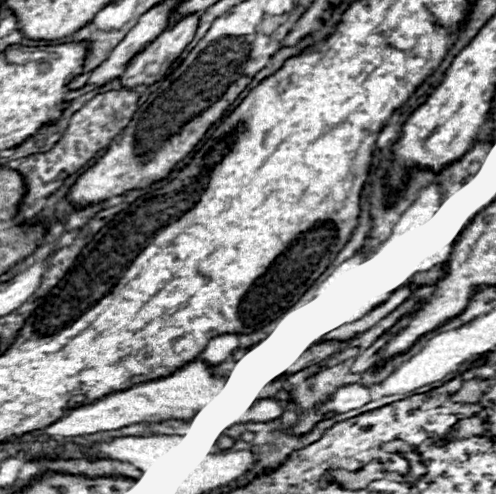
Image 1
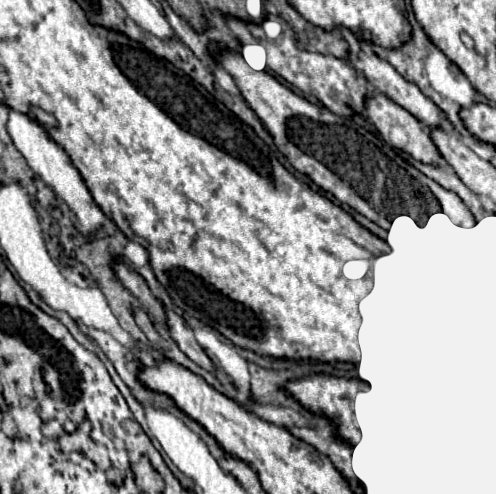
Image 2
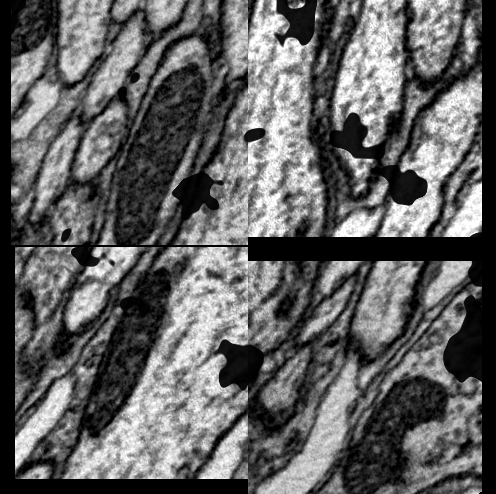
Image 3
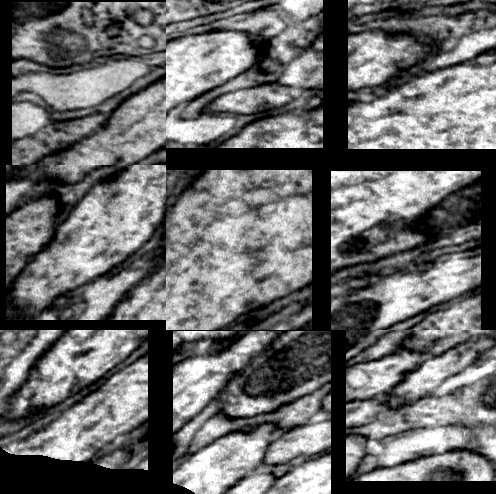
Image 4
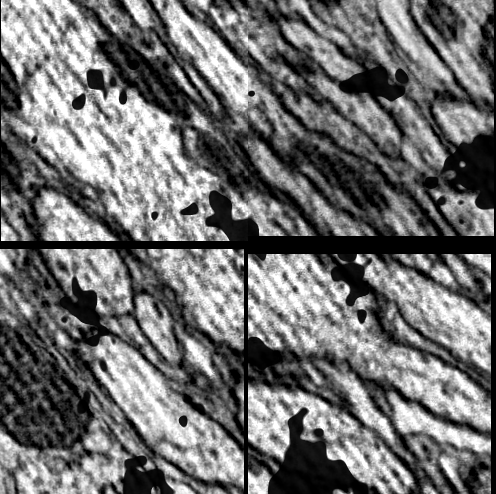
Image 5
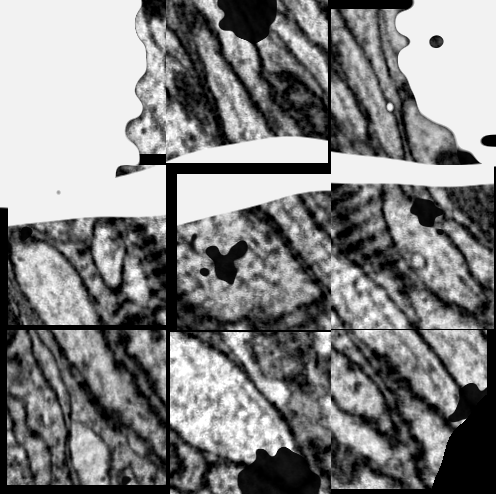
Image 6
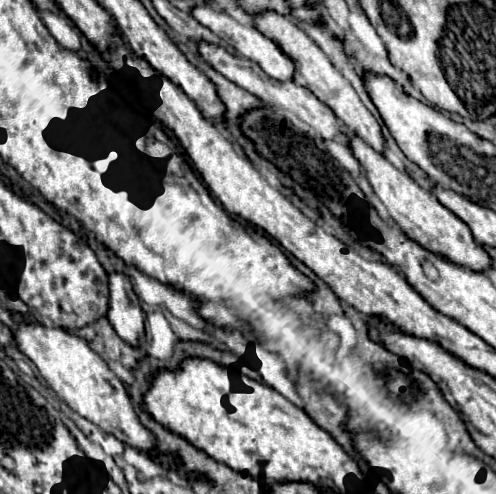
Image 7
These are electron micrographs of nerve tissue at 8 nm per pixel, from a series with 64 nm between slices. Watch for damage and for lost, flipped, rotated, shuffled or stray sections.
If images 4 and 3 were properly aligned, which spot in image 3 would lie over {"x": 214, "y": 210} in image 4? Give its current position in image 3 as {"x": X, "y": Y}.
{"x": 282, "y": 215}

